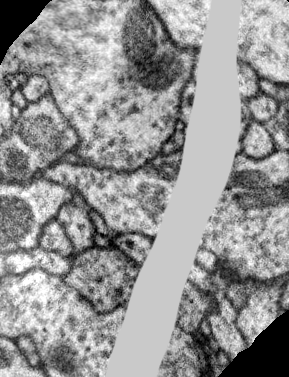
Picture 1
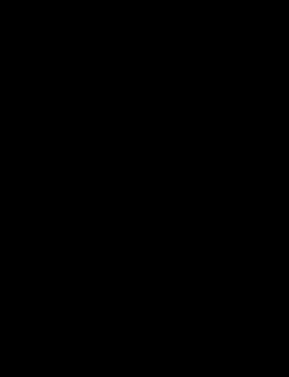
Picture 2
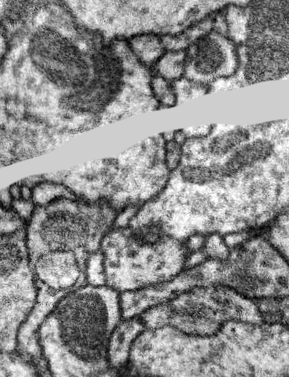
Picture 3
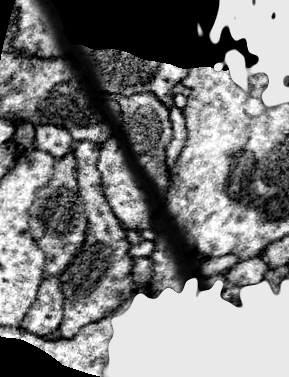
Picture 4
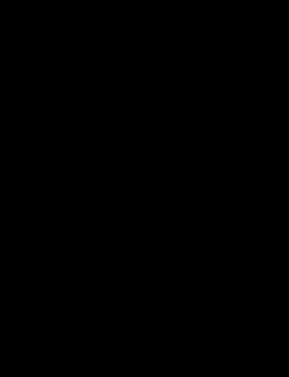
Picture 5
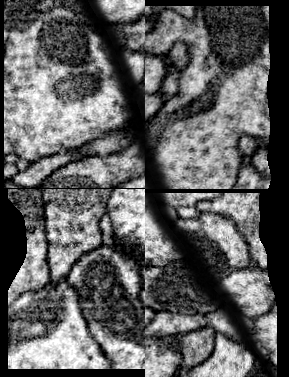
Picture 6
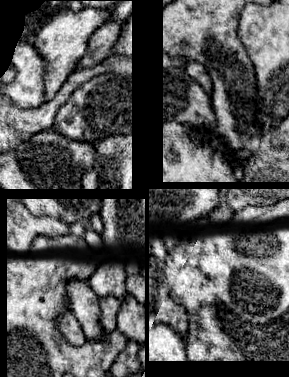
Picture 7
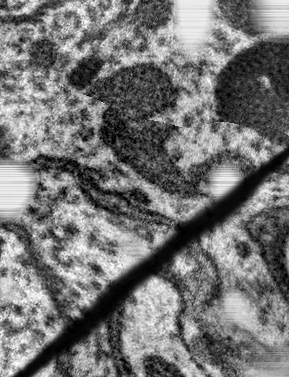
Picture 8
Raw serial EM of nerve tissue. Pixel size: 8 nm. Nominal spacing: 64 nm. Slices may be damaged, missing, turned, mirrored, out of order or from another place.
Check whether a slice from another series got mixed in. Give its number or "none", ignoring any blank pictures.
8

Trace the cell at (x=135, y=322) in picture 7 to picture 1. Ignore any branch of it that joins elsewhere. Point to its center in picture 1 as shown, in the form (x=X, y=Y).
(x=264, y=107)

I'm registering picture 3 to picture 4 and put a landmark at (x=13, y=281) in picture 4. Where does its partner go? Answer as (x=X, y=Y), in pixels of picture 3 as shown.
(x=265, y=351)

